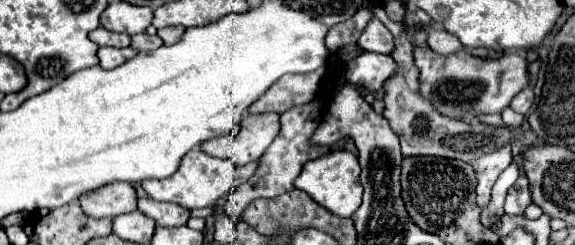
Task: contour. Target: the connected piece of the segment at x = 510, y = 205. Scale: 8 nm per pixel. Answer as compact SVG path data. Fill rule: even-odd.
M521 175L515 183L515 187L505 197L505 213L511 217L525 215L525 209L531 205L531 193L529 193L529 181L525 175Z

